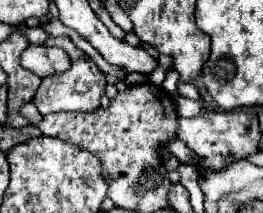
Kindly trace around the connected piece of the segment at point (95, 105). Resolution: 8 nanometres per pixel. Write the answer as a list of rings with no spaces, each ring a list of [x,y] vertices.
[[[67,35],[51,37],[51,45],[63,47],[63,51],[71,59],[71,67],[67,71],[41,79],[41,85],[33,97],[35,107],[41,111],[41,115],[49,115],[49,113],[57,113],[57,111],[83,111],[83,113],[97,111],[101,107],[101,97],[105,95],[105,85],[107,85],[105,75],[99,71],[99,67],[87,53],[83,53],[81,49],[77,49],[73,45],[73,41]]]

